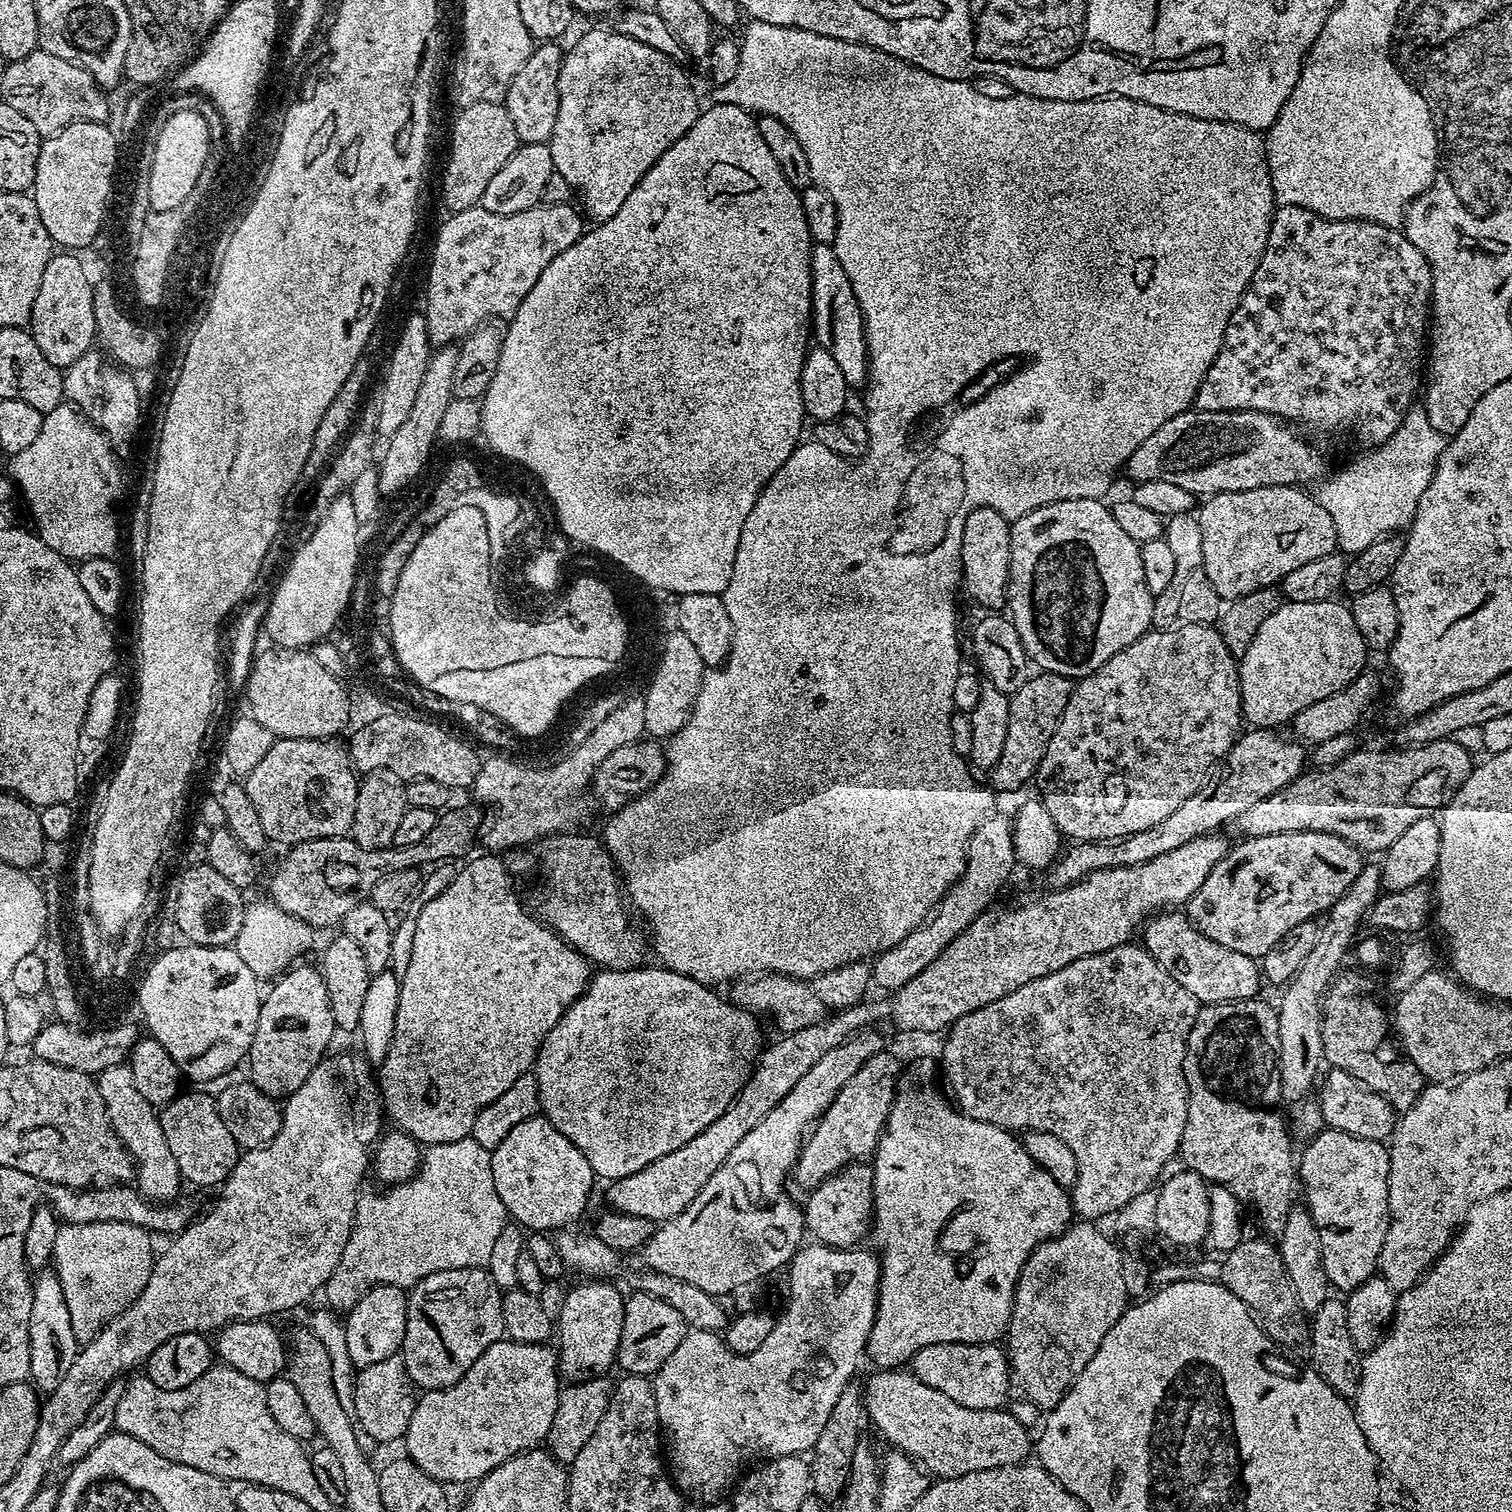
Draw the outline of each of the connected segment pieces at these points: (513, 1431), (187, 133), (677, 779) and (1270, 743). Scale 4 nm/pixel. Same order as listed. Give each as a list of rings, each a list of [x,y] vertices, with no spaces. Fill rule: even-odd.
[[[503,1339],[494,1342],[454,1386],[425,1391],[417,1399],[416,1409],[410,1418],[406,1443],[407,1455],[430,1478],[445,1486],[468,1484],[482,1479],[490,1470],[520,1452],[527,1452],[547,1441],[550,1422],[560,1401],[561,1377],[558,1375],[558,1352],[548,1344],[527,1344]]]
[[[178,110],[178,114],[170,114],[165,125],[151,141],[152,161],[149,172],[149,206],[151,211],[174,210],[174,206],[182,206],[182,202],[190,196],[191,190],[202,174],[202,166],[206,163],[210,150],[210,130],[206,130],[206,122],[202,114],[194,114],[194,110]]]
[[[749,19],[747,23],[743,25],[744,36],[739,37],[738,70],[734,78],[730,78],[730,82],[721,84],[715,89],[715,103],[720,106],[745,108],[747,112],[760,116],[773,116],[778,118],[778,122],[790,126],[794,138],[798,138],[802,150],[806,150],[806,162],[810,162],[813,185],[817,189],[824,188],[825,194],[832,199],[832,204],[836,207],[836,237],[831,237],[830,243],[834,254],[838,254],[838,262],[842,262],[842,267],[846,269],[846,278],[850,278],[850,286],[854,286],[854,296],[858,298],[858,306],[864,315],[864,333],[868,347],[868,378],[863,391],[865,390],[864,404],[868,409],[862,412],[862,419],[870,436],[870,442],[868,453],[855,462],[845,460],[834,450],[826,450],[826,446],[821,444],[801,442],[790,454],[790,458],[782,462],[774,478],[770,478],[768,485],[761,490],[758,502],[754,502],[754,510],[746,514],[746,526],[742,526],[742,538],[738,542],[734,574],[730,574],[730,582],[722,594],[726,614],[730,614],[732,627],[732,649],[728,651],[728,658],[723,664],[709,667],[705,671],[704,681],[698,690],[698,698],[694,702],[687,722],[682,726],[682,730],[667,737],[667,771],[664,776],[652,788],[611,813],[607,817],[608,825],[602,833],[604,846],[611,854],[612,861],[616,863],[631,907],[633,909],[636,907],[644,915],[643,923],[650,933],[651,951],[654,956],[656,952],[657,958],[660,959],[657,961],[671,972],[677,972],[686,978],[694,978],[699,984],[709,986],[720,986],[716,984],[724,983],[727,985],[729,982],[748,978],[753,974],[770,972],[810,982],[826,970],[875,958],[888,948],[893,948],[898,942],[902,942],[902,938],[906,938],[910,930],[924,923],[932,913],[932,907],[959,880],[964,873],[964,861],[970,838],[980,825],[980,821],[993,811],[992,796],[994,797],[991,787],[983,788],[972,777],[974,772],[969,761],[960,756],[958,750],[954,750],[954,742],[950,742],[950,718],[954,711],[952,707],[954,682],[958,682],[962,671],[960,646],[956,642],[956,604],[952,601],[952,591],[958,588],[962,580],[960,574],[962,526],[966,526],[966,518],[975,508],[998,510],[998,514],[1002,514],[1011,522],[1022,518],[1022,514],[1030,514],[1030,510],[1038,510],[1054,502],[1098,500],[1107,497],[1108,487],[1111,486],[1116,471],[1119,468],[1121,471],[1127,465],[1130,454],[1134,454],[1134,450],[1138,450],[1138,446],[1142,446],[1142,442],[1146,442],[1146,438],[1150,438],[1150,434],[1154,434],[1154,430],[1158,430],[1162,422],[1193,407],[1200,383],[1210,370],[1222,346],[1226,326],[1234,310],[1239,306],[1250,278],[1254,278],[1254,270],[1258,270],[1258,262],[1262,258],[1262,250],[1270,234],[1272,213],[1276,204],[1276,195],[1272,193],[1270,170],[1264,149],[1264,136],[1237,124],[1194,118],[1186,114],[1162,110],[1158,106],[1150,106],[1146,102],[1131,100],[1125,96],[1099,96],[1096,100],[1074,102],[1019,94],[1013,94],[1010,98],[986,98],[978,94],[978,90],[974,90],[972,83],[967,80],[938,78],[938,74],[930,74],[902,58],[894,58],[882,50],[865,44],[826,38],[810,30],[774,26],[770,22],[761,20]]]
[[[1252,728],[1237,736],[1225,754],[1223,760],[1215,765],[1214,771],[1205,780],[1203,786],[1170,818],[1158,822],[1158,826],[1150,826],[1150,830],[1138,830],[1138,834],[1123,836],[1117,840],[1082,840],[1072,842],[1060,852],[1051,867],[1047,869],[1049,885],[1052,888],[1064,888],[1068,884],[1076,884],[1085,880],[1091,872],[1117,868],[1118,866],[1136,866],[1158,858],[1161,854],[1170,854],[1190,838],[1204,836],[1231,825],[1232,820],[1242,814],[1262,798],[1270,798],[1278,790],[1294,782],[1306,768],[1306,748],[1299,739],[1271,728]]]

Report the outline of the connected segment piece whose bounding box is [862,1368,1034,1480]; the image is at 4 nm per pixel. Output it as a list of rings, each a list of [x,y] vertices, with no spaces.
[[[885,1368],[873,1371],[868,1385],[862,1388],[864,1410],[870,1424],[873,1424],[892,1446],[911,1456],[925,1472],[933,1477],[949,1480],[962,1474],[970,1474],[978,1470],[994,1470],[1011,1464],[1023,1464],[1029,1459],[1034,1448],[1034,1440],[1024,1429],[1024,1424],[1016,1416],[1011,1416],[1004,1408],[987,1408],[974,1410],[970,1406],[962,1406],[954,1402],[954,1398],[946,1398],[942,1390],[934,1390],[934,1386],[926,1386],[913,1372],[904,1368]]]

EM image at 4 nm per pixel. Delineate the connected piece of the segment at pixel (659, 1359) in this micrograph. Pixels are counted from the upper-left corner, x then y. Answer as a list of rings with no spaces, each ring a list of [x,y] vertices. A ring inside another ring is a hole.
[[[633,1291],[625,1299],[624,1317],[622,1318],[622,1338],[618,1342],[616,1364],[624,1367],[623,1371],[629,1376],[655,1377],[656,1371],[678,1350],[678,1342],[687,1336],[690,1329],[684,1323],[682,1314],[662,1302],[662,1298],[654,1298],[645,1292]]]

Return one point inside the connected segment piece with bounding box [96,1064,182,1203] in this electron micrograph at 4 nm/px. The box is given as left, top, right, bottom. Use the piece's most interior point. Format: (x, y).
(137, 1123)

